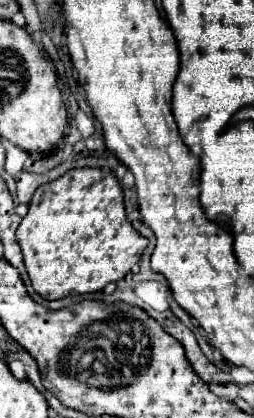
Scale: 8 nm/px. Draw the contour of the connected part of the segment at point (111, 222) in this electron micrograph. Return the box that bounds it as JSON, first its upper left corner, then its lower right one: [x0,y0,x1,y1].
[17,168,149,300]

